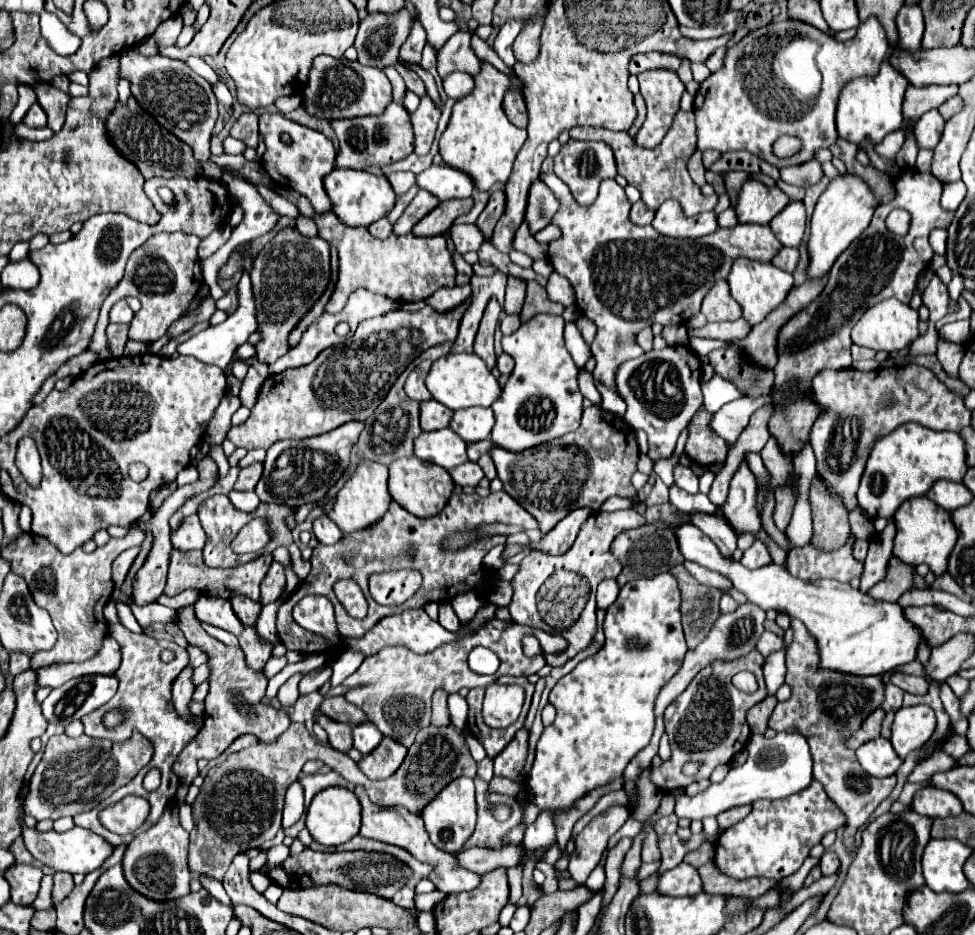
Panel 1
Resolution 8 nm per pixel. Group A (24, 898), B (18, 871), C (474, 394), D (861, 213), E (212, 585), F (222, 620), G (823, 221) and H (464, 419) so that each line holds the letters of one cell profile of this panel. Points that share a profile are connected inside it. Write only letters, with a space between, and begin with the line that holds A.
A B
C
D G
E
F
H

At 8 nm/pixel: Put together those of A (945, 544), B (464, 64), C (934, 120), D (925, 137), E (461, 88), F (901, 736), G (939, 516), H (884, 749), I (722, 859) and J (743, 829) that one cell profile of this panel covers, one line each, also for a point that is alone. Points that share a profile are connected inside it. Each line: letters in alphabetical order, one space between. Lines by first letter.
A G
B
C D
E
F
H
I J

